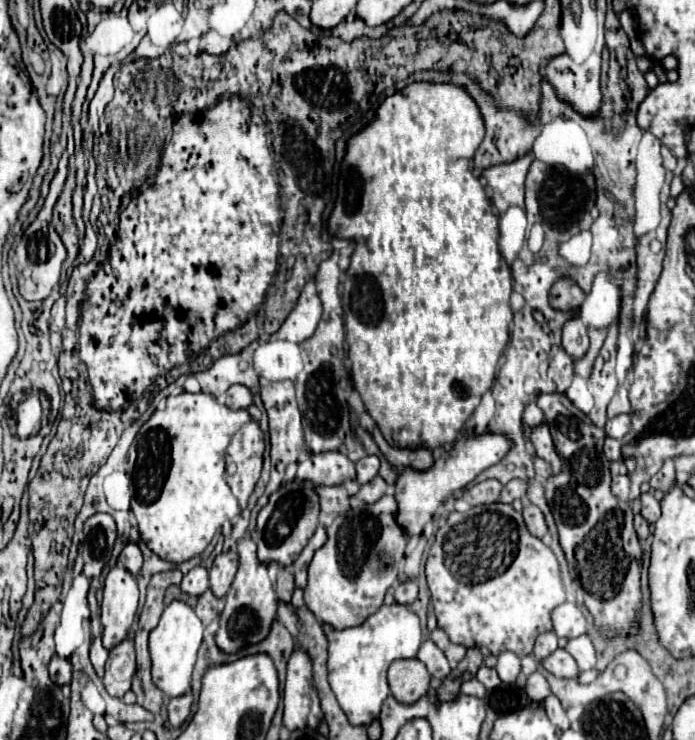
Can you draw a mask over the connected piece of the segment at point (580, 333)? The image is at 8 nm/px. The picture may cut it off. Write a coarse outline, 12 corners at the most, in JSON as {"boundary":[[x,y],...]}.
{"boundary":[[580,317],[562,331],[562,349],[574,361],[588,351],[588,331]]}

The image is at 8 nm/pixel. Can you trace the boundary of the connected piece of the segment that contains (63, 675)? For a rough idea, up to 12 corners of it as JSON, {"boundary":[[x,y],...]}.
{"boundary":[[54,655],[50,679],[60,687],[72,679],[70,661]]}

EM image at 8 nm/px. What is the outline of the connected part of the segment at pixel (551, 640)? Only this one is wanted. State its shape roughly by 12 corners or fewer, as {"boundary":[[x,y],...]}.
{"boundary":[[554,631],[542,633],[534,645],[536,661],[558,649]]}

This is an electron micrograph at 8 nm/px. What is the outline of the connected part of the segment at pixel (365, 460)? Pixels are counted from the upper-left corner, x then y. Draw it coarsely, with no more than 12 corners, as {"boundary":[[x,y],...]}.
{"boundary":[[376,455],[356,461],[356,481],[368,483],[378,473]]}

